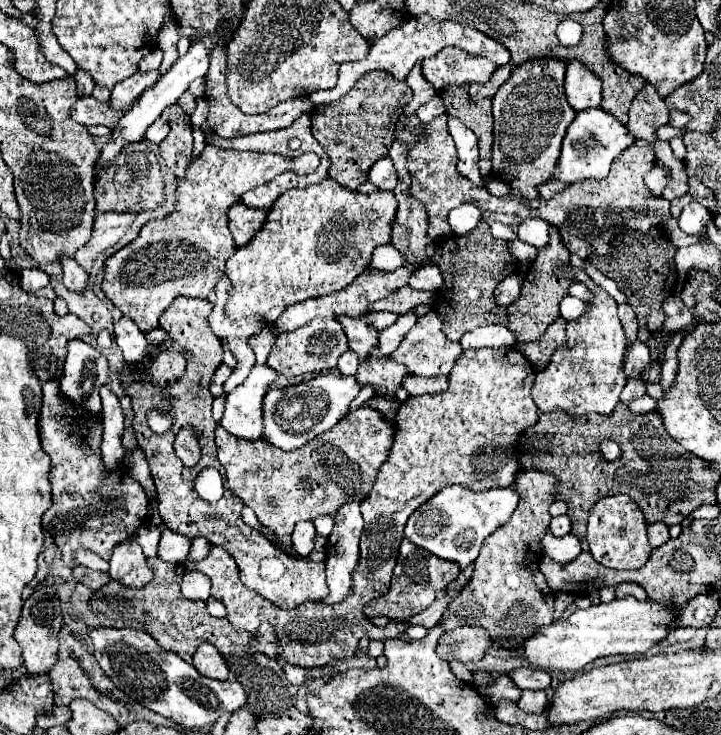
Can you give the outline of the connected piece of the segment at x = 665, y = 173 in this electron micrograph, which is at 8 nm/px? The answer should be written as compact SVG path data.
M655 165L655 167L645 175L645 185L651 189L651 193L653 193L655 197L659 197L659 195L663 193L665 185L667 185L669 179L671 179L669 175L671 175L669 169L663 167L663 165Z

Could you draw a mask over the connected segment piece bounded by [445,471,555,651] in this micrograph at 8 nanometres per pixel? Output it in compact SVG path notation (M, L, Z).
M519 471L513 489L519 495L517 509L503 527L485 539L473 567L473 577L463 587L457 601L453 601L445 611L445 631L461 625L481 627L489 633L495 645L509 651L517 651L517 647L521 647L521 639L533 635L537 627L553 623L555 601L555 593L539 571L539 563L543 559L541 535L547 531L551 521L549 507L555 501L553 477L545 471Z

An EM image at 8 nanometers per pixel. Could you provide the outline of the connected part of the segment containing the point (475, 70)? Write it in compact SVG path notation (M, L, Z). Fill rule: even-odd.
M445 47L433 59L423 61L423 77L437 93L445 87L459 87L465 83L487 83L497 67L488 59L469 55L457 47Z

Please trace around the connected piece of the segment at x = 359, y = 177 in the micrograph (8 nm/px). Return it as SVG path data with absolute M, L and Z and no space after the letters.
M369 71L355 83L355 87L347 95L337 101L315 107L311 111L311 131L331 159L329 177L351 191L365 183L369 167L377 159L387 155L393 143L395 123L403 107L411 101L411 97L413 93L407 81L397 81L385 71Z

